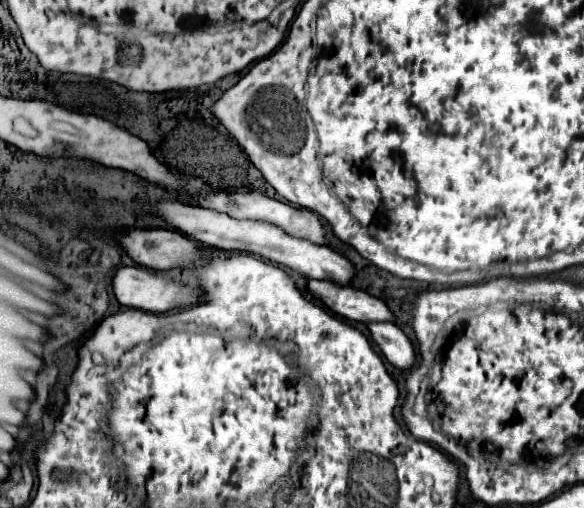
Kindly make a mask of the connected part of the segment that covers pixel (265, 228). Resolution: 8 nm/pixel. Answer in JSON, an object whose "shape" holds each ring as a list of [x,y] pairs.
{"shape":[[[158,203],[156,205],[156,213],[160,217],[164,217],[176,231],[196,239],[196,241],[204,241],[210,247],[216,249],[224,249],[224,251],[242,251],[242,253],[254,253],[260,255],[268,261],[280,263],[280,265],[288,265],[294,271],[304,273],[306,277],[312,279],[328,279],[340,285],[348,285],[352,275],[354,275],[354,267],[352,263],[334,253],[332,249],[324,247],[324,245],[316,245],[308,239],[300,239],[300,237],[292,237],[288,235],[284,229],[280,229],[278,225],[266,223],[266,221],[252,221],[252,219],[234,219],[228,217],[226,213],[216,213],[214,209],[204,209],[198,205],[188,205],[188,203]]]}

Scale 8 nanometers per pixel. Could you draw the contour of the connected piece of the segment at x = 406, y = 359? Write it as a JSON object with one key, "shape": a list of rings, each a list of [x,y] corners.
{"shape":[[[390,321],[366,323],[372,341],[380,347],[384,357],[398,369],[410,369],[414,363],[414,347],[410,339]]]}

